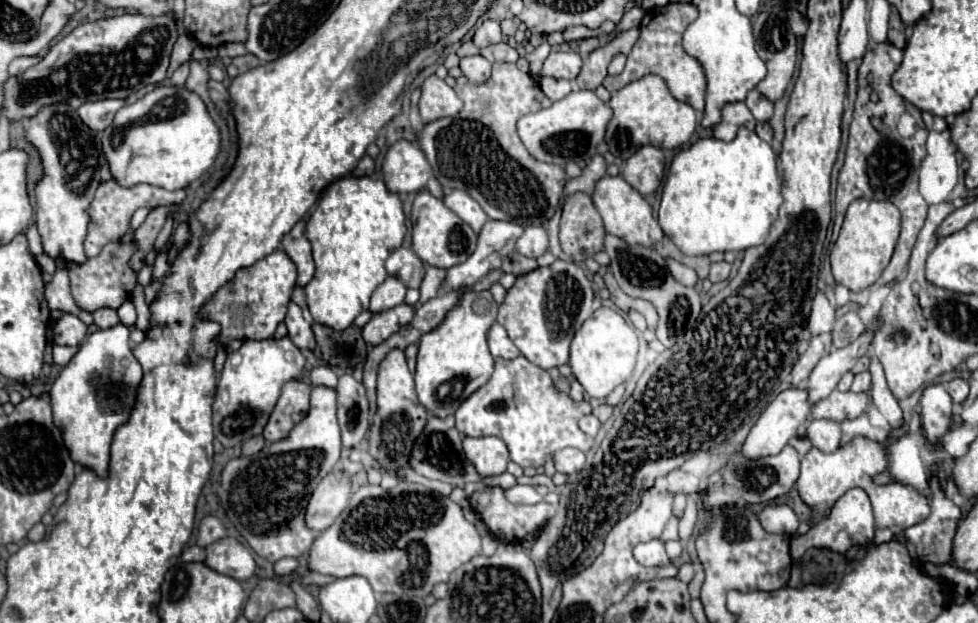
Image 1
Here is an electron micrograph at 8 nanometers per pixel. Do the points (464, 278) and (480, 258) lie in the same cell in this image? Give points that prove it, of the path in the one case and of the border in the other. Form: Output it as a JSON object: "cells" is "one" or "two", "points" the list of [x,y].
{"cells":"one","points":[[465,273]]}

